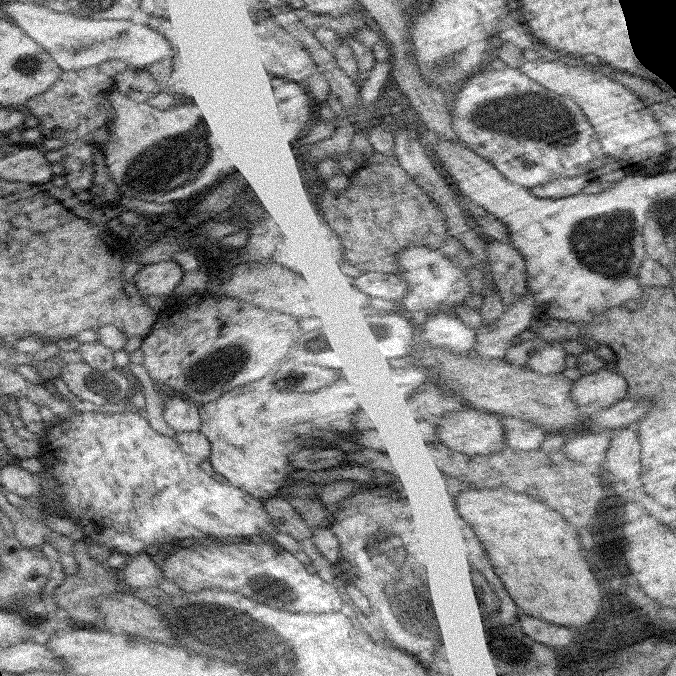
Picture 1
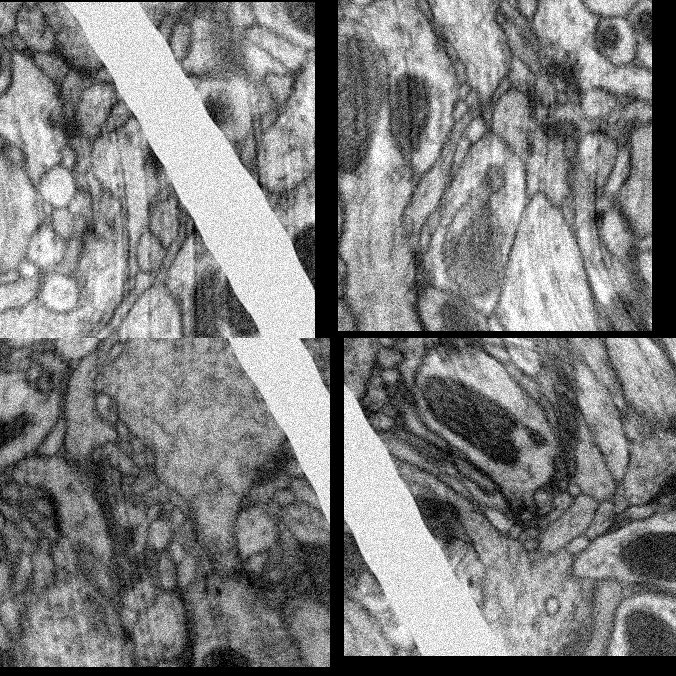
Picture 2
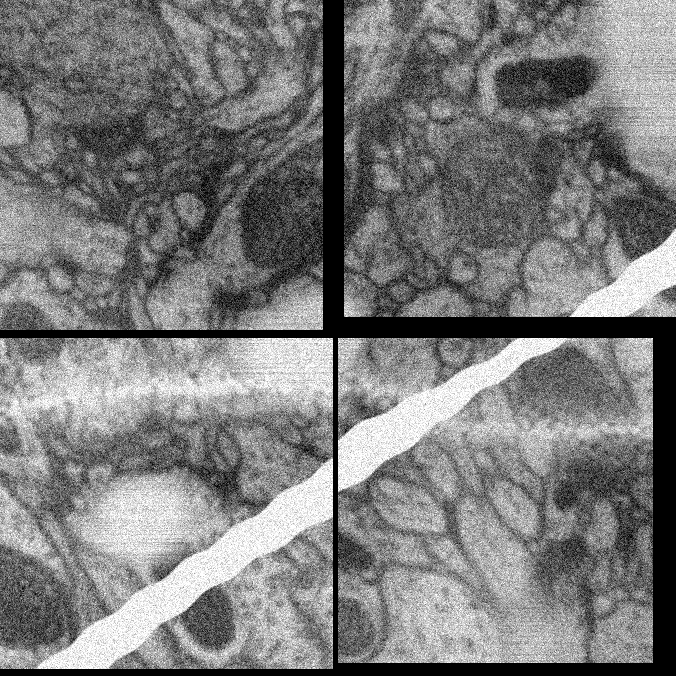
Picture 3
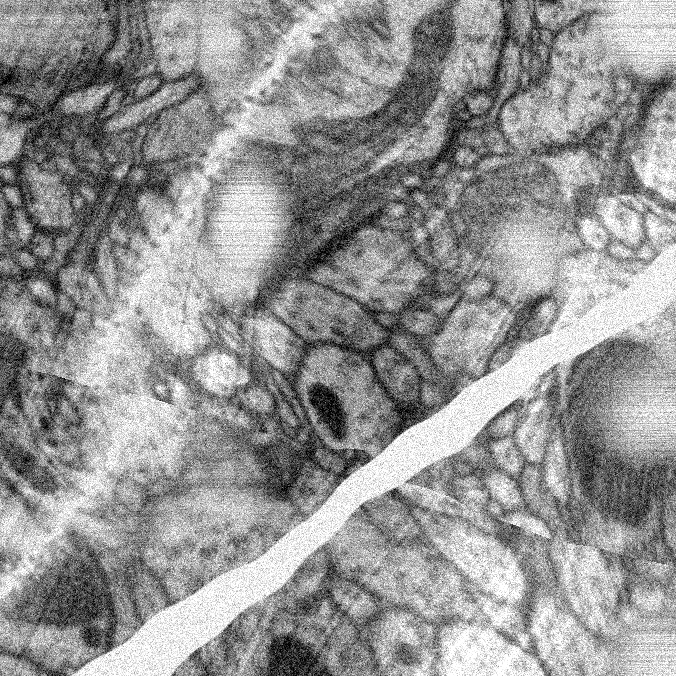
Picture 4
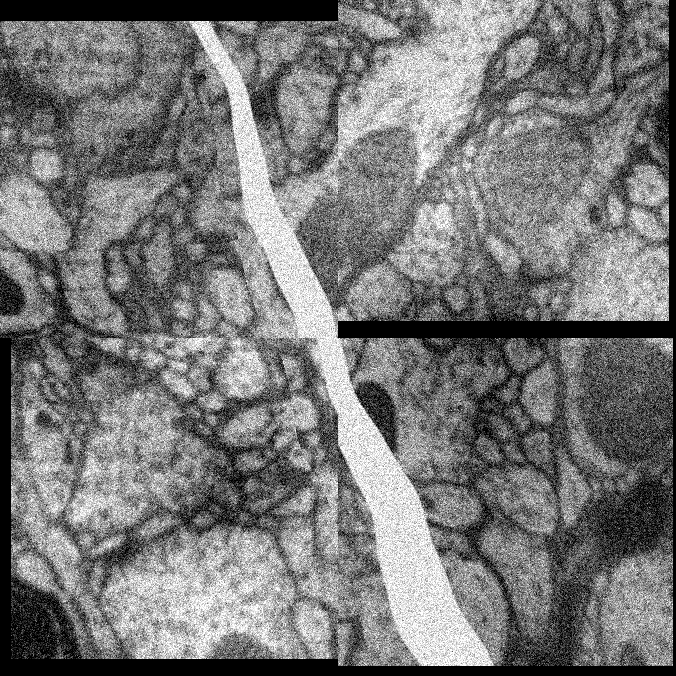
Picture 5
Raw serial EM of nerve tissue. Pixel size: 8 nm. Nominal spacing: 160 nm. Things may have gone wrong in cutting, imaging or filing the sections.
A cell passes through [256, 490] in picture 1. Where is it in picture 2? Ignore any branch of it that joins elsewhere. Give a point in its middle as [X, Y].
[28, 116]

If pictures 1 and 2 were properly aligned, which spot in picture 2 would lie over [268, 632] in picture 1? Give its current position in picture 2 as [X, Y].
[370, 96]

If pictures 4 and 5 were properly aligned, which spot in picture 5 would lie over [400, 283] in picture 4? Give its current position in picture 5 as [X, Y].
[427, 253]

